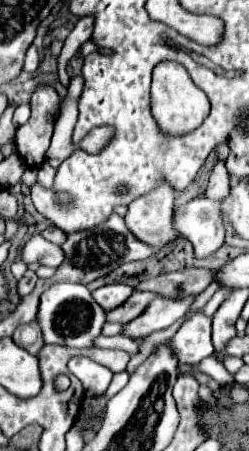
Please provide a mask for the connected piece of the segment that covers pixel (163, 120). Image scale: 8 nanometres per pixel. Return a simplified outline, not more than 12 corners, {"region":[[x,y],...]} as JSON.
{"region":[[158,63],[150,109],[166,137],[186,135],[210,101],[180,63]]}

